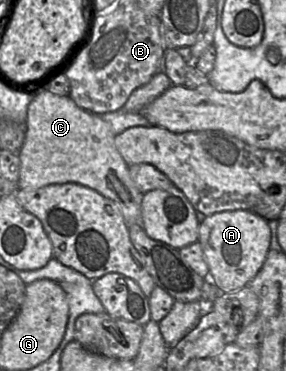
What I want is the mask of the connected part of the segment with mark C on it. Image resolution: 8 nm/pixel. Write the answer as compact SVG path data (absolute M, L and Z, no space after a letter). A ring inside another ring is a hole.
M50 90L35 95L28 106L26 137L21 150L19 190L33 190L52 184L76 183L99 192L114 201L127 225L141 224L141 204L144 193L132 181L129 166L115 146L115 134L100 115L79 107L70 96L59 96Z

